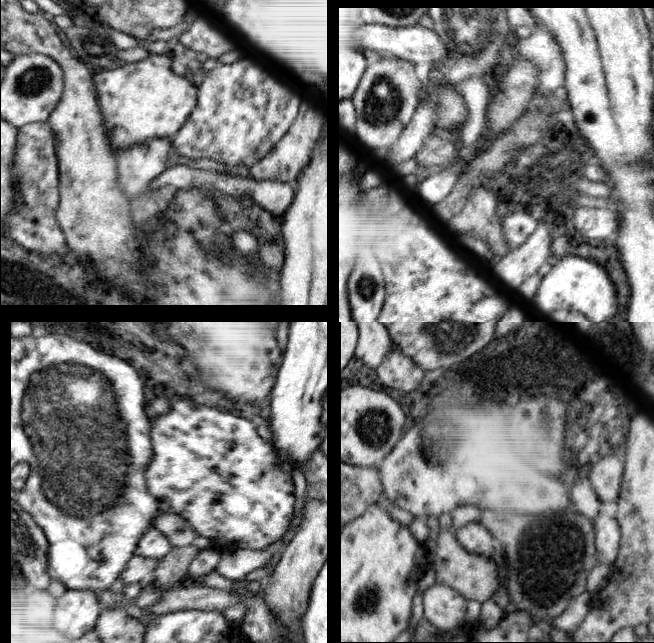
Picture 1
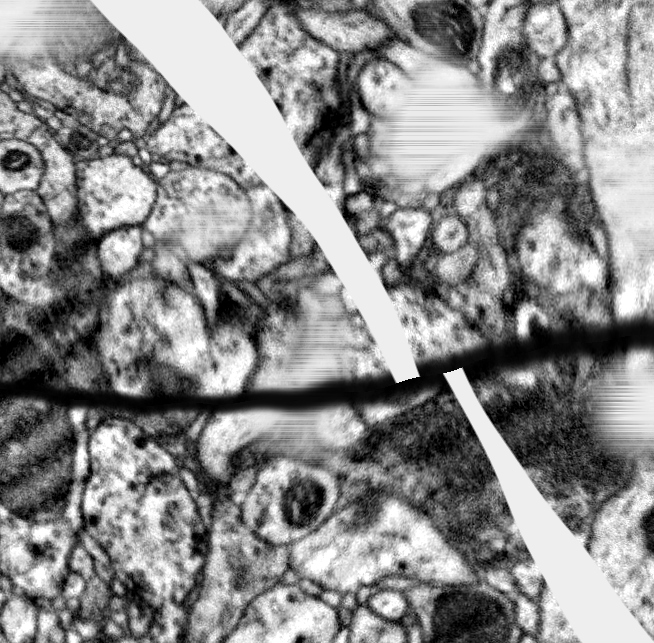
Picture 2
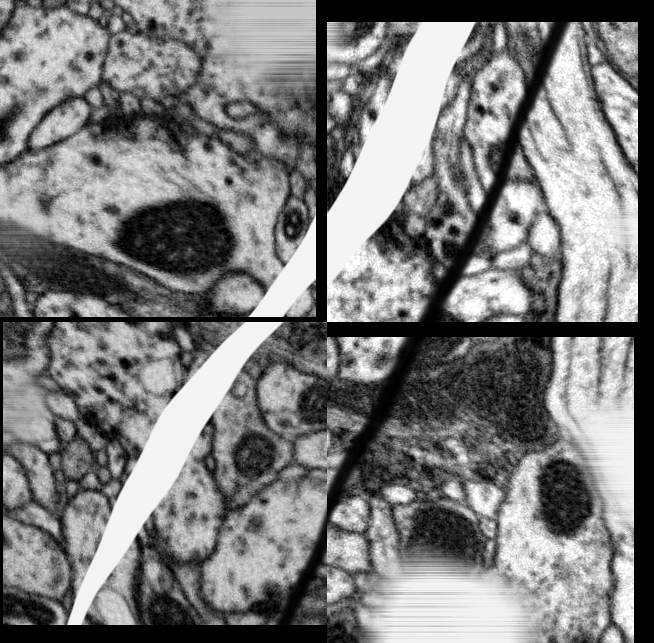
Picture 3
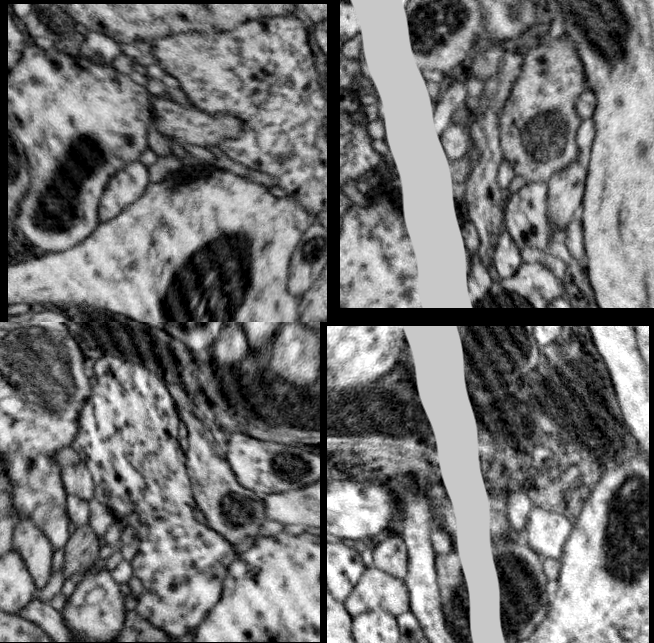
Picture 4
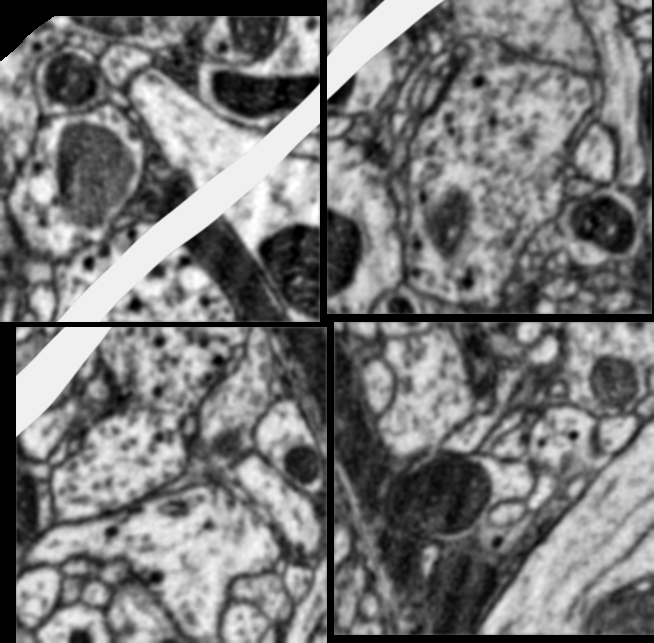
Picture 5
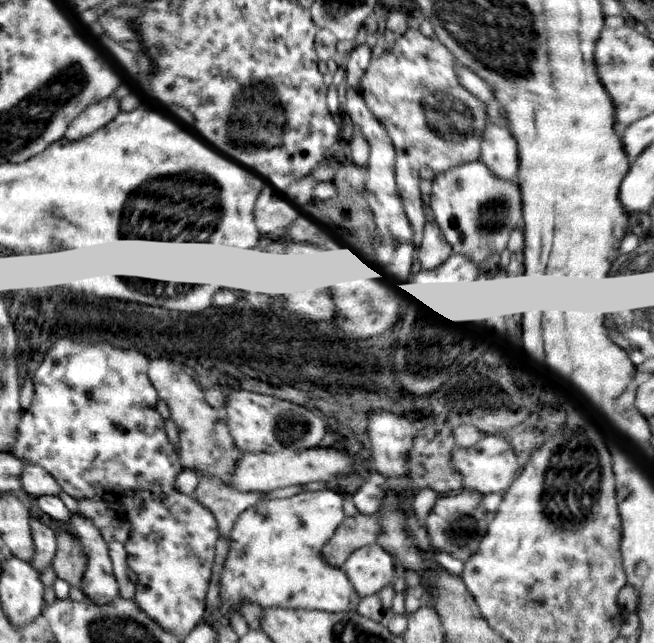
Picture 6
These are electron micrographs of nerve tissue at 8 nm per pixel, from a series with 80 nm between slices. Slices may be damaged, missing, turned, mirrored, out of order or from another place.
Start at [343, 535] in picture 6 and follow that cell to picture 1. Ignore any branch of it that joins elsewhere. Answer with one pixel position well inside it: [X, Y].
[475, 579]

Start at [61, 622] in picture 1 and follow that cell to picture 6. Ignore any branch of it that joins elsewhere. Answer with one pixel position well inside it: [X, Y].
[21, 590]

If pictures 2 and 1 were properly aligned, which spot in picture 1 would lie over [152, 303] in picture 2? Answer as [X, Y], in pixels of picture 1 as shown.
[174, 224]

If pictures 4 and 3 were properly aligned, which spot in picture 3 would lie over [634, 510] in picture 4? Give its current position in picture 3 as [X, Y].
[559, 487]

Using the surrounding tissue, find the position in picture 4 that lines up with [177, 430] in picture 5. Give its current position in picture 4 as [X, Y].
[193, 519]

